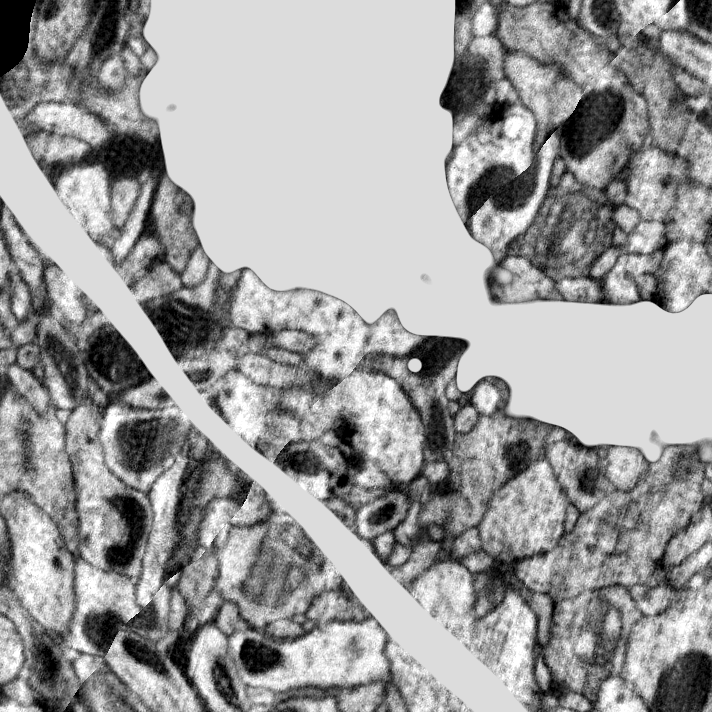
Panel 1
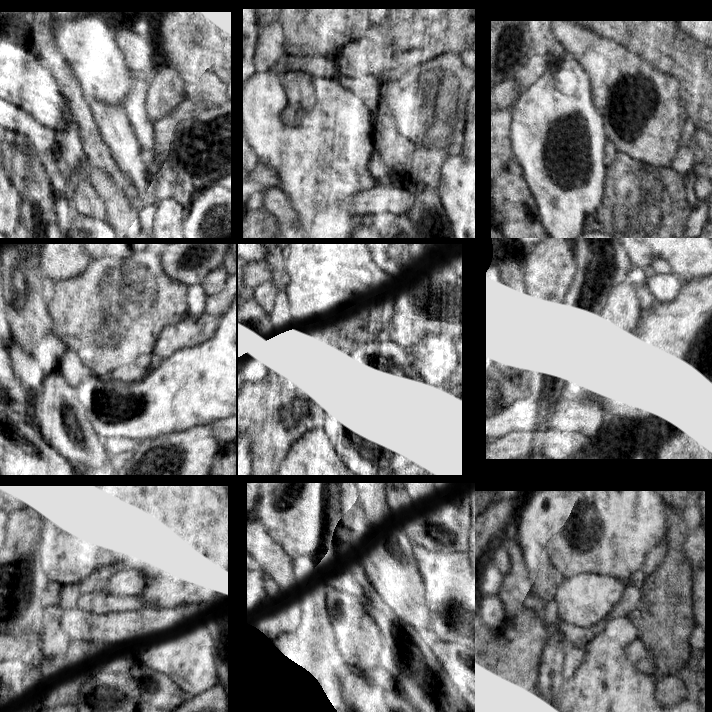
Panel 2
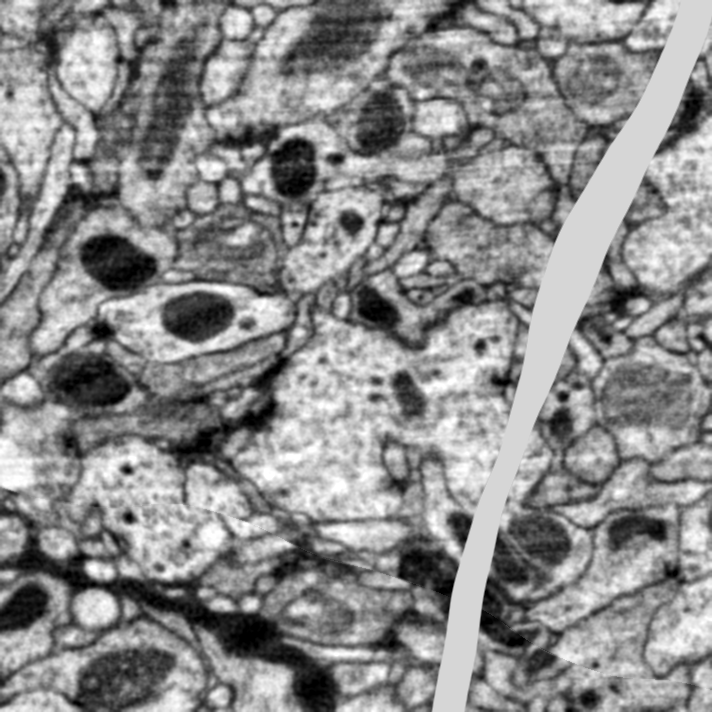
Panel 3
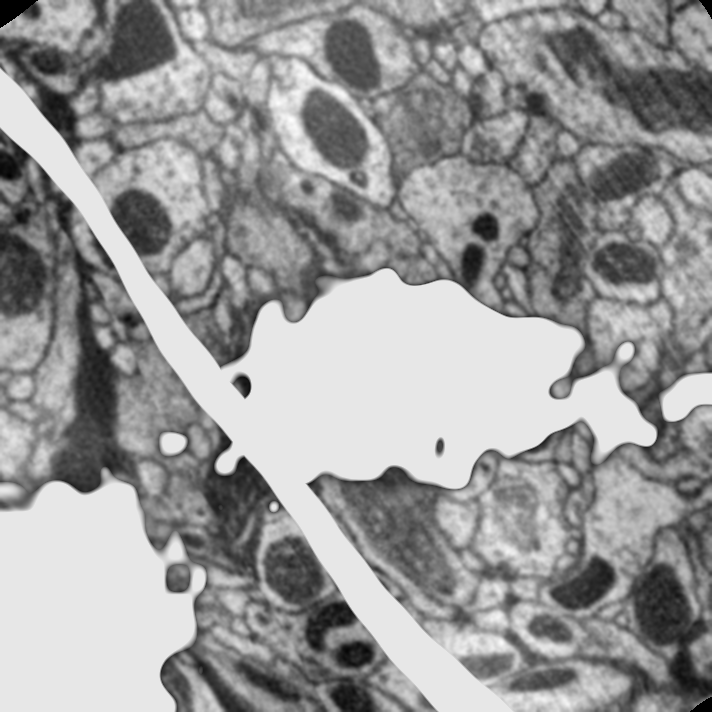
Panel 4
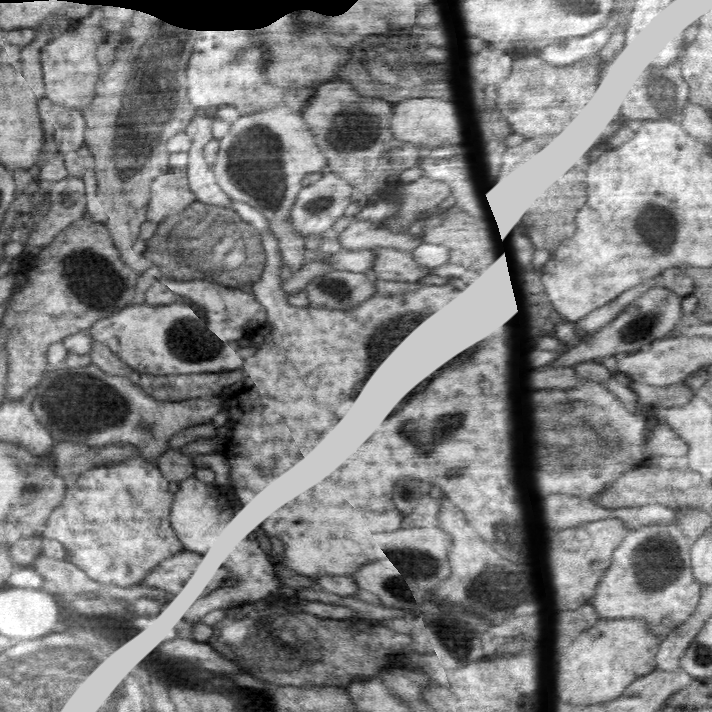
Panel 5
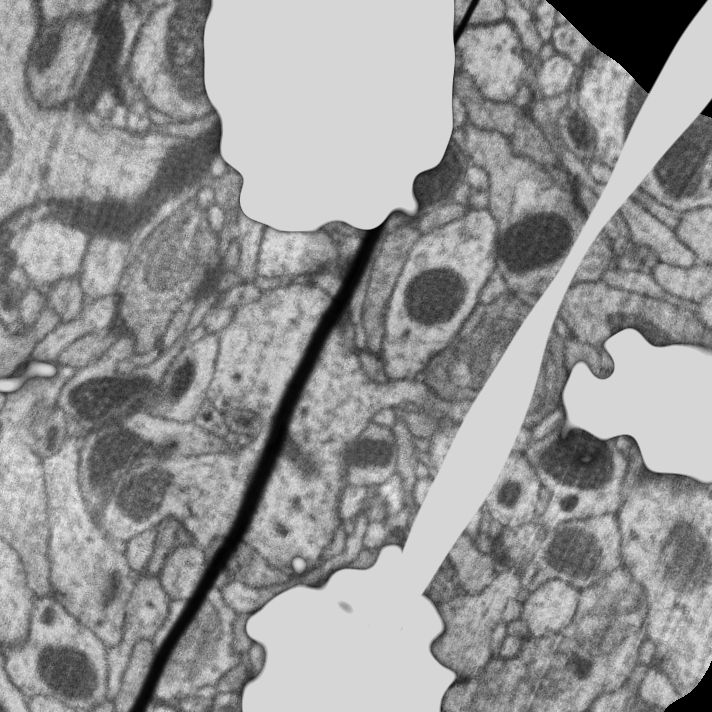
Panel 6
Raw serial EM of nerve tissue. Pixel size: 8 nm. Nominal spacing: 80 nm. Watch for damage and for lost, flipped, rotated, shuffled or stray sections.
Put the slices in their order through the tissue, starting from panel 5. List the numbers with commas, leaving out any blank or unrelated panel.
5, 6, 3, 1, 2, 4

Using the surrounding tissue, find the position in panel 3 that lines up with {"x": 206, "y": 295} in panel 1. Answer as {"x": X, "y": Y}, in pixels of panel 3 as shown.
{"x": 381, "y": 548}

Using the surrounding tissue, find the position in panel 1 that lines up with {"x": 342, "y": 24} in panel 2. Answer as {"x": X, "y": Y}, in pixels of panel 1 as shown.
{"x": 535, "y": 537}

